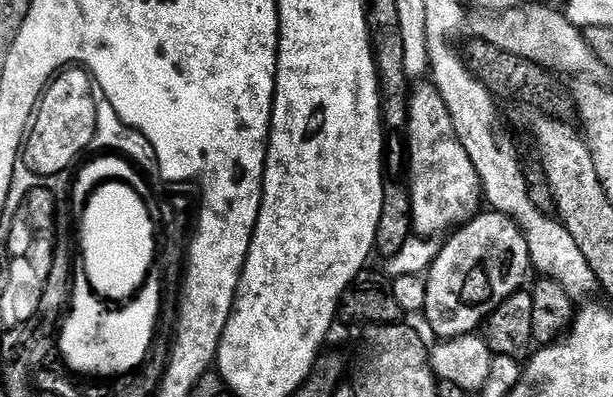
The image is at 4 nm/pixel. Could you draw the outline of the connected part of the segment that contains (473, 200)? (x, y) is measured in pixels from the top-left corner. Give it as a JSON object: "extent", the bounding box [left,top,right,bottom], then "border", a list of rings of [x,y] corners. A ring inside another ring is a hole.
{"extent":[407,82,483,237],"border":[[[432,82],[425,83],[417,92],[410,94],[407,99],[409,108],[409,179],[407,186],[411,197],[413,210],[412,230],[421,237],[435,237],[444,231],[452,232],[470,222],[478,214],[481,203],[483,207],[483,186],[479,173],[471,161],[461,138],[457,136],[457,129],[453,124],[453,114],[449,112],[440,90]]]}

